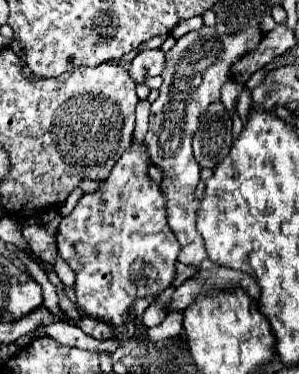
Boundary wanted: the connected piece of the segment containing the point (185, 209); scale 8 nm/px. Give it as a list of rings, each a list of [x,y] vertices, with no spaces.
[[[259,25],[247,27],[241,33],[233,35],[219,35],[215,29],[201,27],[177,39],[171,51],[165,53],[165,69],[161,73],[163,85],[159,89],[157,101],[151,105],[149,115],[149,131],[145,135],[145,143],[149,147],[149,155],[153,165],[163,169],[163,183],[161,189],[167,195],[167,215],[169,227],[175,233],[177,241],[181,243],[179,261],[189,263],[193,267],[201,267],[205,261],[205,245],[201,235],[195,229],[197,223],[197,207],[199,199],[195,195],[199,177],[199,165],[193,159],[191,139],[199,127],[201,111],[205,111],[213,101],[219,101],[221,87],[227,83],[231,75],[231,67],[249,51],[253,51],[261,43],[261,29]]]

